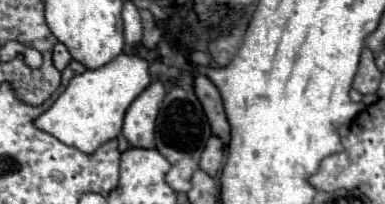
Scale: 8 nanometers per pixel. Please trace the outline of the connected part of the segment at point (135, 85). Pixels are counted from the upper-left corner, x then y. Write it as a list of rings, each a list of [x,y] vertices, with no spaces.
[[[122,53],[100,69],[76,75],[68,83],[66,91],[52,103],[52,107],[44,111],[40,117],[36,117],[34,125],[40,131],[54,135],[64,145],[70,147],[74,145],[78,151],[90,155],[106,141],[116,139],[116,135],[122,129],[122,119],[128,105],[146,89],[148,83],[150,83],[148,63],[138,55]]]

